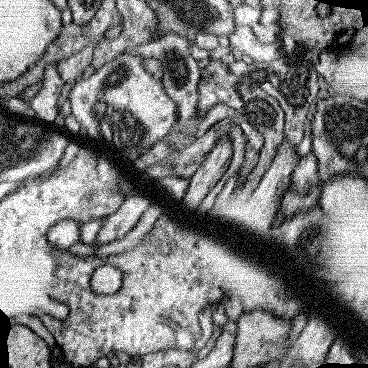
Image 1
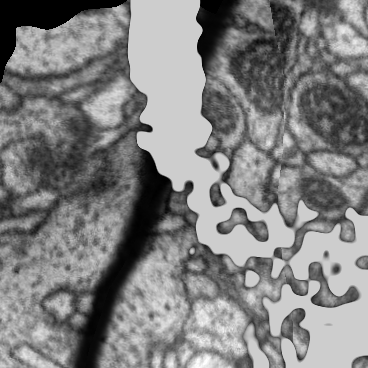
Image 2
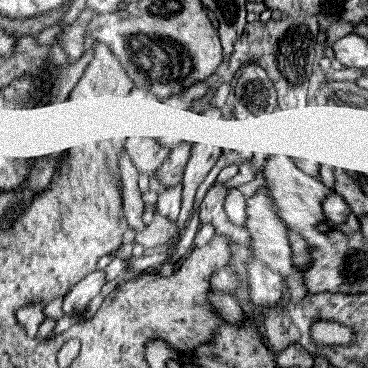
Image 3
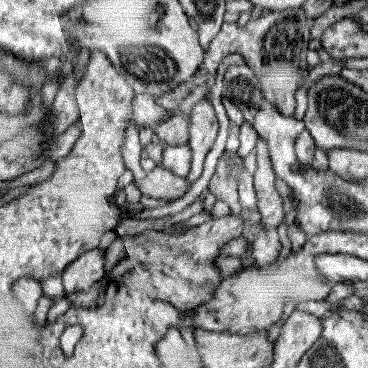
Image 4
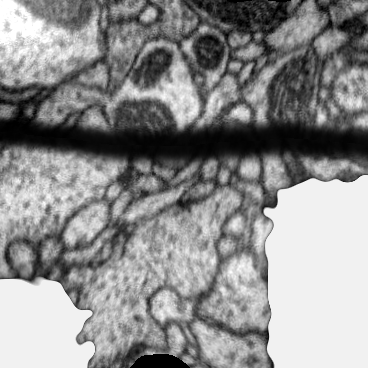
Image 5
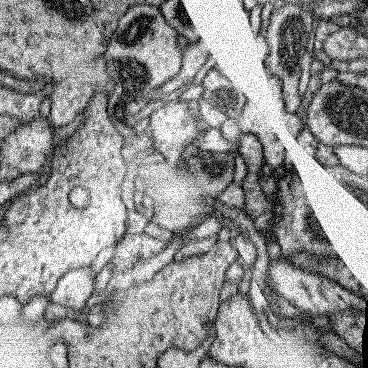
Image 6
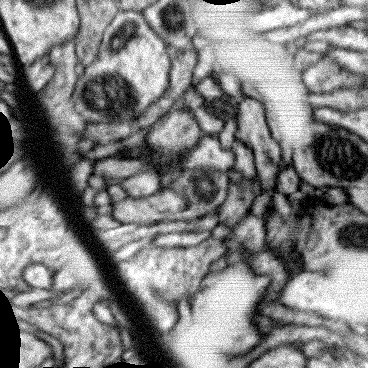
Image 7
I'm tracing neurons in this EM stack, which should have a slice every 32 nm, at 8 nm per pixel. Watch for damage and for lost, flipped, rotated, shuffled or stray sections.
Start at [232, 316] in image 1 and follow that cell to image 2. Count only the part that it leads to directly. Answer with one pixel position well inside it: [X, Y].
[185, 353]

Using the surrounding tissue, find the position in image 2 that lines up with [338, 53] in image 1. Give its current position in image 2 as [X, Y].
[324, 17]

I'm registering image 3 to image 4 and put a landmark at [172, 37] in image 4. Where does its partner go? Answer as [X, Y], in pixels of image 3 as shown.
[192, 31]

